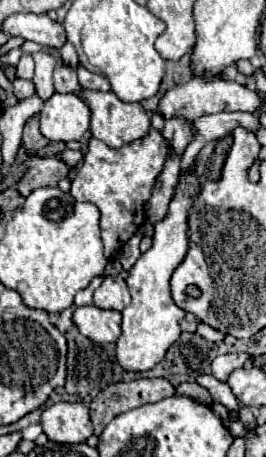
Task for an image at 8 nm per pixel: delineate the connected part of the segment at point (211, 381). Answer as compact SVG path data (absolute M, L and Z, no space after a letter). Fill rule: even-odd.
M208 374L198 376L196 382L198 382L200 386L204 386L204 388L208 388L208 392L212 394L212 400L214 400L214 402L224 404L229 411L240 411L237 398L224 382L220 382L220 380L216 380L214 376L208 376Z

